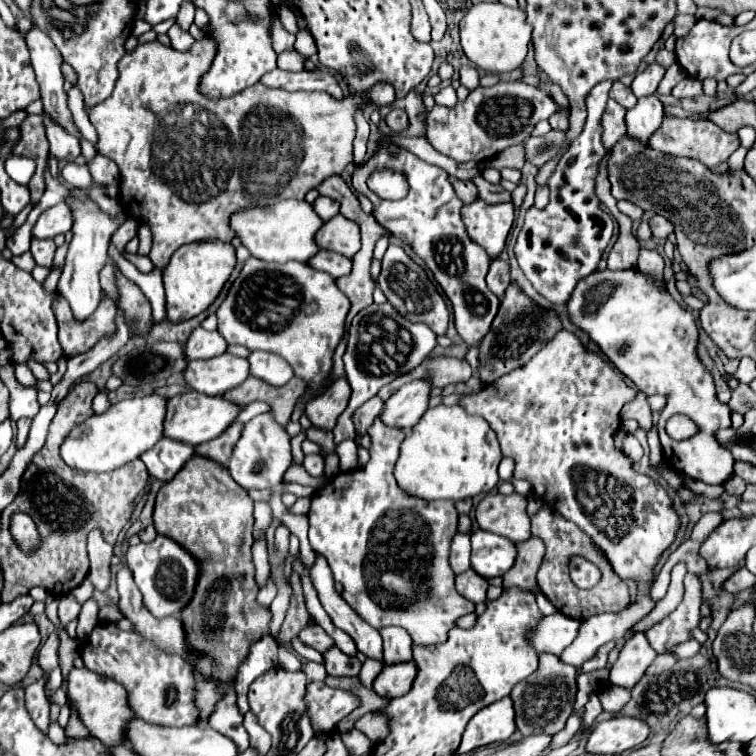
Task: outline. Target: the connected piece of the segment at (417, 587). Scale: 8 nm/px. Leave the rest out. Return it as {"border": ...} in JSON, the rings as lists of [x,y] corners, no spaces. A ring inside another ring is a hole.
{"border":[[[375,419],[375,423],[369,427],[369,435],[373,441],[369,463],[361,469],[353,469],[353,471],[337,473],[335,477],[329,477],[327,483],[321,489],[317,489],[317,493],[313,495],[311,509],[307,515],[309,517],[311,547],[313,547],[313,551],[321,553],[329,561],[329,567],[333,571],[335,581],[343,583],[343,587],[345,587],[341,593],[343,599],[369,625],[373,625],[375,629],[383,629],[387,625],[403,627],[411,635],[413,643],[417,643],[417,645],[443,643],[447,639],[449,629],[455,625],[455,619],[475,611],[475,605],[457,593],[455,575],[453,575],[449,561],[447,561],[449,559],[449,543],[455,537],[455,529],[457,529],[457,511],[455,511],[453,503],[449,503],[449,501],[425,501],[425,499],[409,497],[397,487],[397,481],[393,477],[393,467],[395,467],[395,461],[399,457],[399,445],[405,439],[403,431],[383,427],[383,423],[379,419]],[[409,527],[413,529],[413,533],[409,533],[409,537],[407,537],[405,531]],[[389,541],[429,543],[433,547],[429,565],[421,567],[419,571],[413,567],[387,569],[387,559],[383,553],[379,553],[379,547],[375,547],[375,543],[387,545]],[[423,571],[429,571],[429,575],[423,577]]]}

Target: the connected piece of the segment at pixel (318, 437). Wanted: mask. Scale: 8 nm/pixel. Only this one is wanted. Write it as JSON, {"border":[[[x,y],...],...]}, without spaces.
{"border":[[[309,427],[309,429],[307,429],[307,439],[311,439],[311,441],[319,443],[319,445],[323,447],[323,455],[335,449],[333,433],[331,433],[331,431],[317,431],[315,427]]]}

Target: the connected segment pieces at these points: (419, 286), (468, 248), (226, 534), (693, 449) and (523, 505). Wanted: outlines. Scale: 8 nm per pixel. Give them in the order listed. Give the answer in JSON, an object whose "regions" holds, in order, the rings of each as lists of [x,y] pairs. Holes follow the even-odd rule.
{"regions":[[[[389,245],[387,247],[387,251],[383,255],[381,275],[379,275],[377,283],[379,283],[381,291],[385,293],[387,301],[393,307],[397,307],[397,311],[401,311],[401,315],[405,319],[409,319],[411,323],[425,323],[437,335],[445,335],[447,333],[449,311],[447,311],[447,305],[445,305],[443,297],[435,289],[435,285],[429,281],[427,273],[415,261],[411,261],[409,255],[399,245]]],[[[381,139],[375,153],[355,169],[355,191],[357,195],[365,195],[373,203],[375,219],[385,229],[389,229],[391,235],[407,243],[427,263],[435,281],[443,287],[445,295],[453,305],[457,333],[467,345],[477,345],[487,335],[491,321],[497,315],[499,299],[485,285],[485,275],[489,271],[491,257],[487,255],[485,249],[481,249],[481,245],[471,241],[471,237],[467,235],[465,223],[461,219],[463,201],[457,197],[447,171],[443,171],[437,165],[429,165],[421,161],[409,149],[399,147],[391,139]],[[377,167],[389,167],[389,169],[407,173],[409,193],[405,199],[387,201],[377,197],[373,191],[369,191],[365,181],[369,173]],[[447,205],[449,209],[443,209],[447,213],[439,215],[441,207],[447,207]]],[[[195,453],[185,467],[159,489],[153,521],[157,533],[177,539],[205,563],[197,595],[181,613],[181,621],[185,623],[193,649],[211,655],[219,663],[215,675],[219,685],[205,683],[201,675],[195,673],[197,705],[201,709],[199,721],[207,721],[219,697],[217,689],[235,679],[235,671],[247,657],[249,645],[269,633],[271,613],[255,603],[259,587],[255,583],[255,567],[251,559],[253,539],[249,535],[253,527],[253,501],[247,491],[231,479],[223,465]]],[[[637,269],[595,271],[577,283],[567,305],[571,321],[589,333],[601,351],[637,385],[639,391],[647,395],[667,395],[667,405],[657,423],[659,439],[665,449],[665,463],[691,479],[709,485],[723,485],[733,475],[735,459],[733,453],[717,441],[717,431],[731,427],[731,409],[719,403],[713,377],[697,357],[697,325],[691,311],[681,307],[667,291],[659,291],[657,285]],[[607,281],[615,283],[613,293],[601,303],[601,307],[597,307],[597,311],[585,313],[585,295],[597,287],[597,283]],[[675,413],[687,415],[699,431],[689,439],[671,439],[665,431],[665,423]]],[[[489,493],[475,507],[475,521],[479,529],[503,535],[513,543],[527,541],[531,537],[529,531],[529,515],[527,515],[527,497],[513,493]]]]}

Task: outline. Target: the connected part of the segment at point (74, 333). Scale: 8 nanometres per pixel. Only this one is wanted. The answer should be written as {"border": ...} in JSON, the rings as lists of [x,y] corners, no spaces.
{"border":[[[59,297],[55,315],[57,315],[57,323],[59,323],[59,343],[65,351],[65,355],[73,357],[73,355],[89,351],[93,347],[93,343],[97,343],[97,339],[101,339],[101,335],[113,333],[115,303],[109,297],[103,297],[95,315],[89,317],[85,323],[77,323],[73,319],[65,299]]]}

